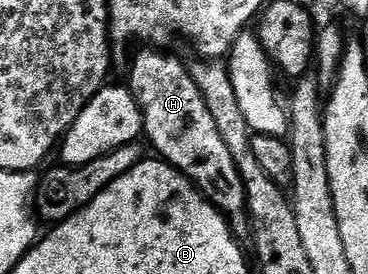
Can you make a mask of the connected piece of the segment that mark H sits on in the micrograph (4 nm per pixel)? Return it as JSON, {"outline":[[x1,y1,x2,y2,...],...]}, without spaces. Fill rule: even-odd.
{"outline":[[141,49,133,59,133,68,129,71,127,86,133,92,133,97,141,107,141,125,144,138,149,138,148,146,154,147,156,154,164,162,173,166,176,171,189,178,190,183,209,200,212,207,216,207,233,228,233,234,238,240,245,241,250,238,251,224,245,209,245,190,239,169,231,157,231,149,223,145,223,137,219,137,219,129,211,118,207,109,207,101,203,101,203,93,195,85,188,66,180,63,173,55,164,55,161,49]]}

